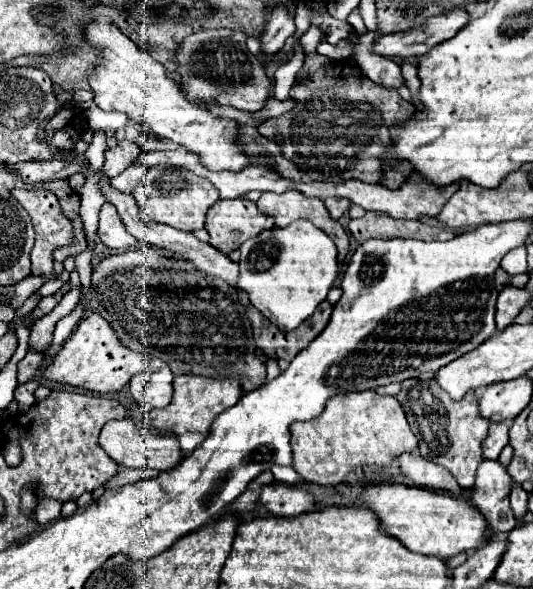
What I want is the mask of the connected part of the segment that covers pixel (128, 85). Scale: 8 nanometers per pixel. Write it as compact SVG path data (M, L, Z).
M92 23L86 29L86 41L90 45L98 45L104 55L104 61L98 65L98 71L90 75L94 103L100 109L126 113L130 119L146 125L158 137L172 139L190 153L198 155L202 165L210 171L238 173L252 165L252 157L242 151L238 141L238 121L214 117L204 105L188 99L182 91L182 83L174 77L168 77L168 71L162 63L142 53L114 25Z

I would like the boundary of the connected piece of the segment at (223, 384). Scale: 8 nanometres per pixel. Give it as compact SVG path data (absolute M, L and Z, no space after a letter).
M178 375L174 377L174 397L166 409L154 409L148 413L148 419L154 421L158 431L172 431L180 447L186 453L192 453L194 447L198 447L206 435L210 433L212 421L218 417L218 413L230 409L234 401L242 397L242 385L240 381L216 381L212 377L202 375Z

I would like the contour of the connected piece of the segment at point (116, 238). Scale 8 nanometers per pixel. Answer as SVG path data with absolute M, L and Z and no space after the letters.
M104 203L100 209L100 225L98 225L98 237L104 247L126 251L138 245L138 241L126 231L122 219L116 213L116 207L112 203Z

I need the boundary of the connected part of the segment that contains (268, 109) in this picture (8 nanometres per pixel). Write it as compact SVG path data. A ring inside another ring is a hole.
M270 97L267 100L266 105L260 111L254 114L254 118L260 119L260 121L264 122L266 119L274 118L276 116L279 117L292 110L295 104L295 101L289 99L279 102Z

